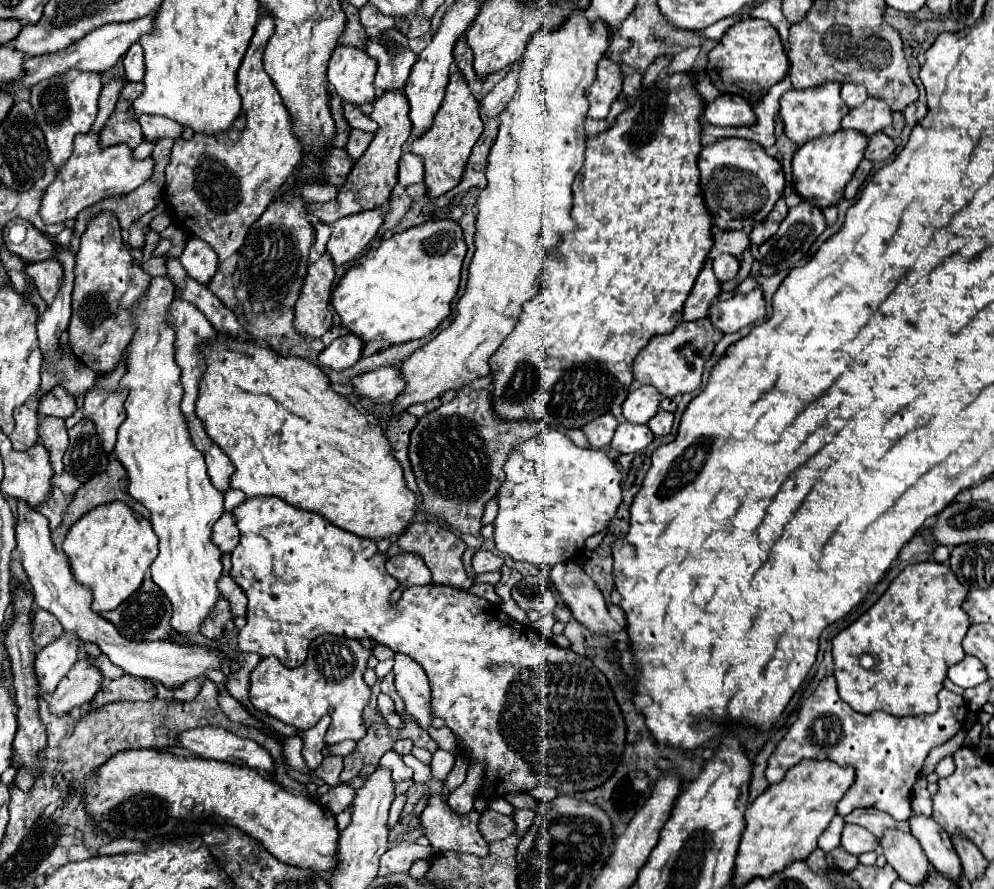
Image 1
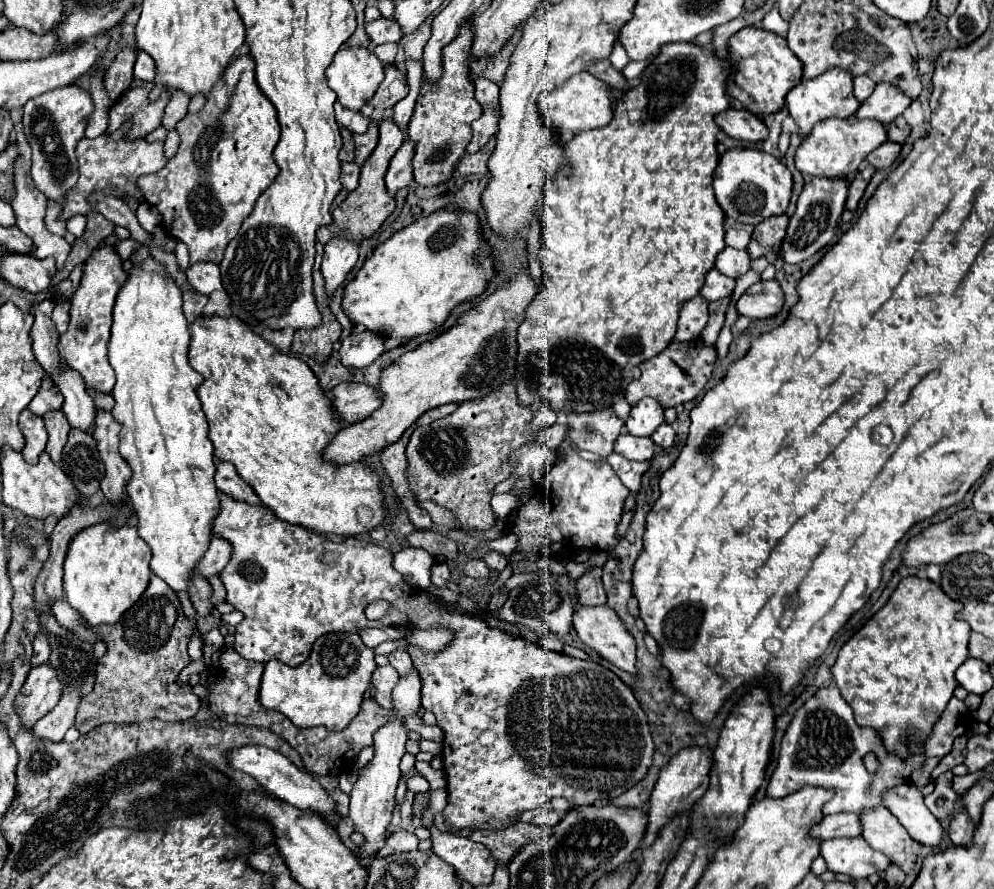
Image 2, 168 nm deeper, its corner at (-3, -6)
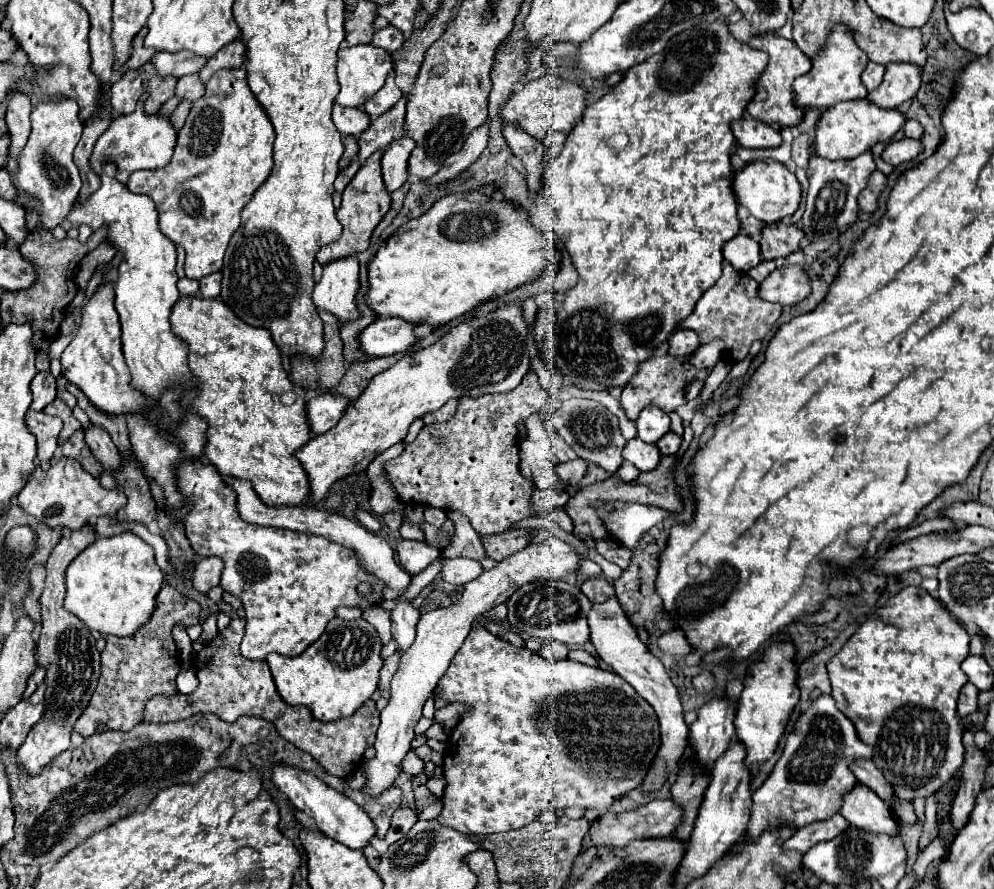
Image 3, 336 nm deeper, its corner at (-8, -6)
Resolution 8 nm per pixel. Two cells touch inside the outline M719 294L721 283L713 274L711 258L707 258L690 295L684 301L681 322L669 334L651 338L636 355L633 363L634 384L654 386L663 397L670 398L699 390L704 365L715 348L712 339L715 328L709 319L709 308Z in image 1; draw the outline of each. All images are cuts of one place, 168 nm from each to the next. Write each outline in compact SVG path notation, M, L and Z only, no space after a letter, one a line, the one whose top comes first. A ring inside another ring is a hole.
M707 258L690 295L684 301L681 320L693 322L709 317L711 303L719 294L721 294L721 283L713 274L711 258Z
M709 317L701 319L700 321L685 322L681 320L676 325L676 328L669 332L669 334L654 336L650 339L647 346L642 349L633 363L633 377L634 384L654 386L657 392L660 392L663 397L679 397L679 395L686 394L686 392L698 391L702 382L702 372L704 372L704 365L706 361L712 356L715 348L714 336L715 328Z

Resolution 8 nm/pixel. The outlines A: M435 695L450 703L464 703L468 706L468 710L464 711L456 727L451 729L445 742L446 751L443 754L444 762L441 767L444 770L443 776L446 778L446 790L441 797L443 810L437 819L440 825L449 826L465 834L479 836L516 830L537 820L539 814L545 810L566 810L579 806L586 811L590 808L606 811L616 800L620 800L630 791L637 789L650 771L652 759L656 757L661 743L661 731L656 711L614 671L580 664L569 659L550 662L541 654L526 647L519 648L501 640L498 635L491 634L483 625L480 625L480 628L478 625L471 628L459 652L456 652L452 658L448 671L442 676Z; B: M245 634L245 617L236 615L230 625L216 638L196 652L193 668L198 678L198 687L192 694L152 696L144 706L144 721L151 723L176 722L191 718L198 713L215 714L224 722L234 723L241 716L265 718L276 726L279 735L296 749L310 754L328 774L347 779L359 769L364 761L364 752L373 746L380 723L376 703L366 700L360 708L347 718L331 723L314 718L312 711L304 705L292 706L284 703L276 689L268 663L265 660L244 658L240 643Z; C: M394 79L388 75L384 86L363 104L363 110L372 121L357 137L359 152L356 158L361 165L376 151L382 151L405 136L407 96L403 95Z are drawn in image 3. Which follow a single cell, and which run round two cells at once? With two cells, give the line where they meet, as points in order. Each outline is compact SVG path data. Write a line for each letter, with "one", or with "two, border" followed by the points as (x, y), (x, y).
A: one
B: one
C: two, border (403, 95), (386, 111), (372, 120)

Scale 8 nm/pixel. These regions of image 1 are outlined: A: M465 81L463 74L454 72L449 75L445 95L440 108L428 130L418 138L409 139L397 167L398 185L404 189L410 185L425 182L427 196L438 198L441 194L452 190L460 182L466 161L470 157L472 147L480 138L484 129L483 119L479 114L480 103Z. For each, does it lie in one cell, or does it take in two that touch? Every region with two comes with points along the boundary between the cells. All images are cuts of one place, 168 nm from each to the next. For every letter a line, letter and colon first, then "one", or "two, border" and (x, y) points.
A: two, border (404, 149), (414, 153), (423, 163), (424, 180)

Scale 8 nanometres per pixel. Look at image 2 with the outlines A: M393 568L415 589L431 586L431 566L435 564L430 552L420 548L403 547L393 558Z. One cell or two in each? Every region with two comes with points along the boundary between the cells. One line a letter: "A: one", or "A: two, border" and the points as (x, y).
A: one

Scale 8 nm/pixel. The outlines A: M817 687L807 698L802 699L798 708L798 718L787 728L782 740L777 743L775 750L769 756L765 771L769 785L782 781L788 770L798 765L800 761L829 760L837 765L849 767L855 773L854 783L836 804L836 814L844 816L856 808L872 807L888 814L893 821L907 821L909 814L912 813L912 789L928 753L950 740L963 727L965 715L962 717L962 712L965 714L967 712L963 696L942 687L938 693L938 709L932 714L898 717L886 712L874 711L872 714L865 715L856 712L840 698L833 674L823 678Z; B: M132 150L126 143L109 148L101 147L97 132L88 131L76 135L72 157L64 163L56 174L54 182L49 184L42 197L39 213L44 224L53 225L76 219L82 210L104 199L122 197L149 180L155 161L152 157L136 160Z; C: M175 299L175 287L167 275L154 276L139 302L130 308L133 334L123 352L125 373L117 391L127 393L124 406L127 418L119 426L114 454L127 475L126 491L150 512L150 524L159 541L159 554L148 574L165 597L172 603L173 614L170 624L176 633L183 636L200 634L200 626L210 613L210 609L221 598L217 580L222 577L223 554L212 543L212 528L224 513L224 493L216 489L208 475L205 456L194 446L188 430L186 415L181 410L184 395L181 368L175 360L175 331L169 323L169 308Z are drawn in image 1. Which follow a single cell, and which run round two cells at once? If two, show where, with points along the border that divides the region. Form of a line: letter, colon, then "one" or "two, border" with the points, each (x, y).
A: one
B: one
C: one

